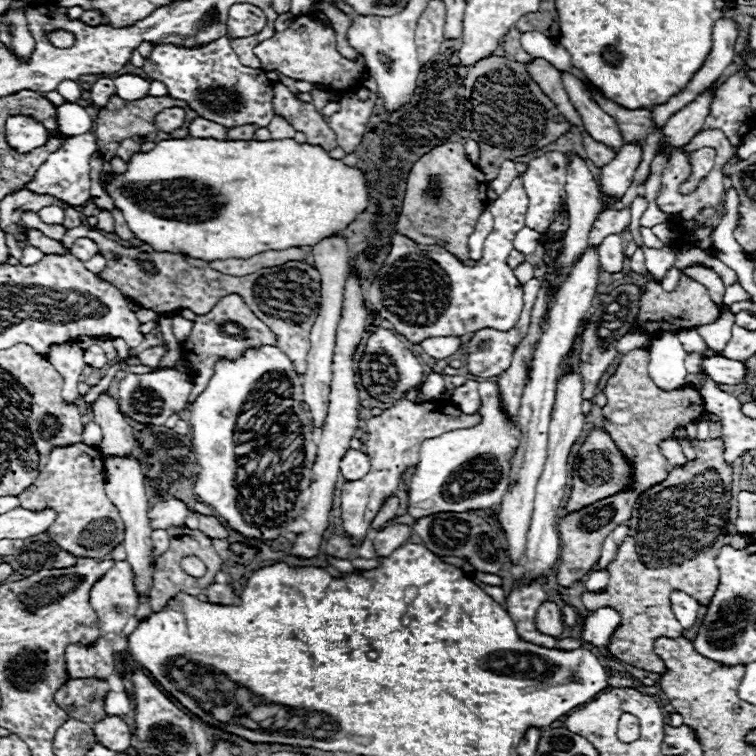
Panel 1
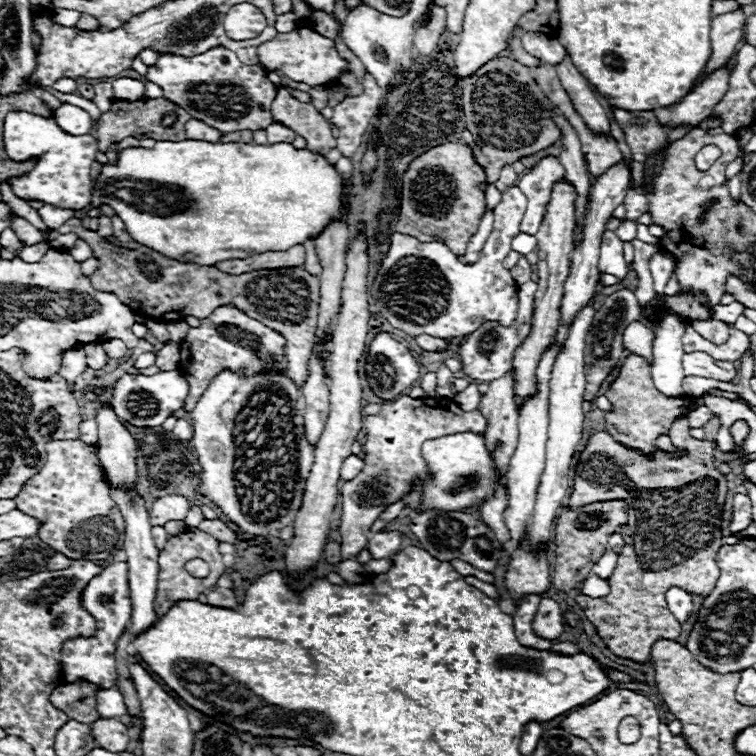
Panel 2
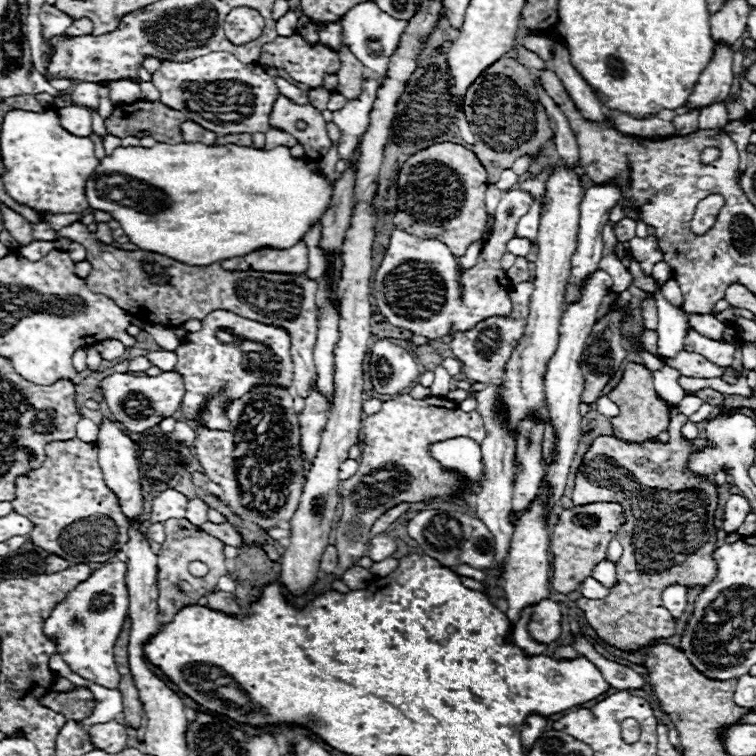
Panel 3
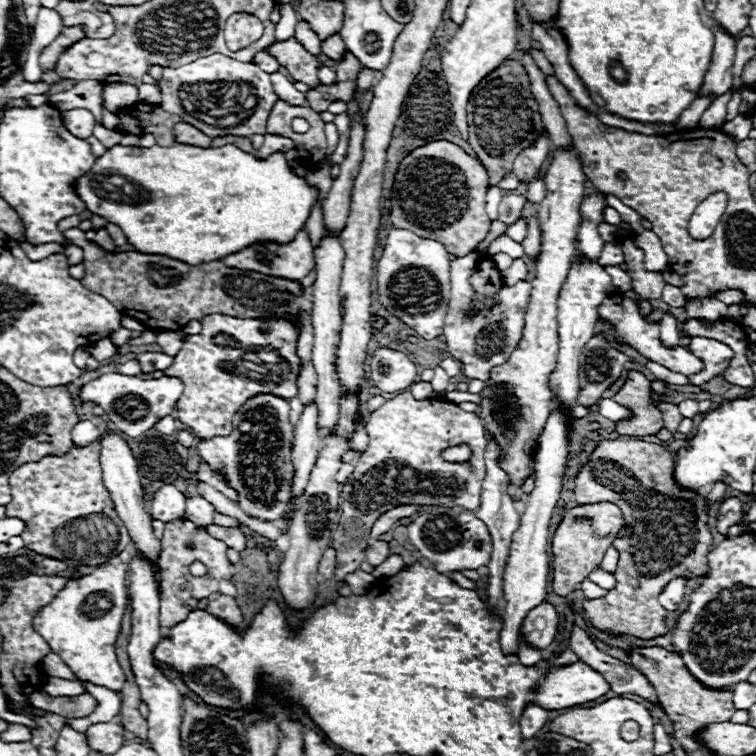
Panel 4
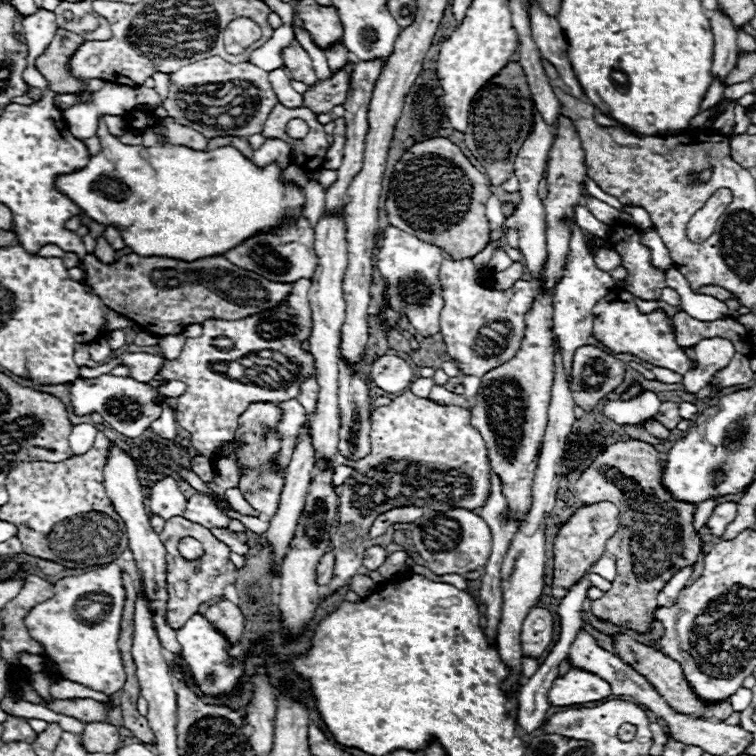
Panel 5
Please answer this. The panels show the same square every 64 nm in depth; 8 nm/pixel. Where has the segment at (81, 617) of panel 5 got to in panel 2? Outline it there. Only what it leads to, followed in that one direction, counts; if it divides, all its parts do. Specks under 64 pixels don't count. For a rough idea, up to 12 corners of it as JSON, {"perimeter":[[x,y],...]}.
{"perimeter":[[126,562],[108,564],[80,594],[90,638],[62,644],[64,680],[116,682],[114,650],[132,604]]}

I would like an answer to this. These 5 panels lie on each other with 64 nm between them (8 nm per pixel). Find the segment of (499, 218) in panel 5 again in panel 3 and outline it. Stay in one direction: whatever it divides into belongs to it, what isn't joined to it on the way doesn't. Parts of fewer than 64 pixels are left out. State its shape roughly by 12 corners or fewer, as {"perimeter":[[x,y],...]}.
{"perimeter":[[488,184],[486,212],[494,216],[502,190],[496,184]]}

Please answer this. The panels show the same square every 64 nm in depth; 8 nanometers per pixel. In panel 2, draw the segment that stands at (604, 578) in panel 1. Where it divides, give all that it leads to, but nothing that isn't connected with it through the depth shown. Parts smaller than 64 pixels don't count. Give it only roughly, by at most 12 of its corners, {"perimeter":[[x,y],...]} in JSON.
{"perimeter":[[590,574],[582,582],[584,596],[602,598],[610,592],[606,580]]}

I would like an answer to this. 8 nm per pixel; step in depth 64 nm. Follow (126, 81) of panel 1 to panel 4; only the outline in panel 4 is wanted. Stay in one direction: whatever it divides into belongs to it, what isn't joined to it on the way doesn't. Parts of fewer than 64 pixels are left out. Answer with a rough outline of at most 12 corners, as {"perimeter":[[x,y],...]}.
{"perimeter":[[110,82],[102,90],[102,106],[118,112],[138,102],[138,88]]}

